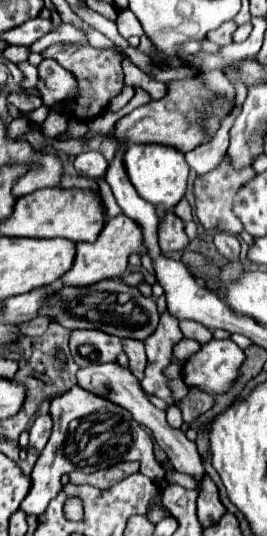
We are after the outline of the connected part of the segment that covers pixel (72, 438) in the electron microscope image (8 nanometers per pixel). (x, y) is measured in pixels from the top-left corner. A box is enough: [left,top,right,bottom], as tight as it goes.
[21,386,165,518]

